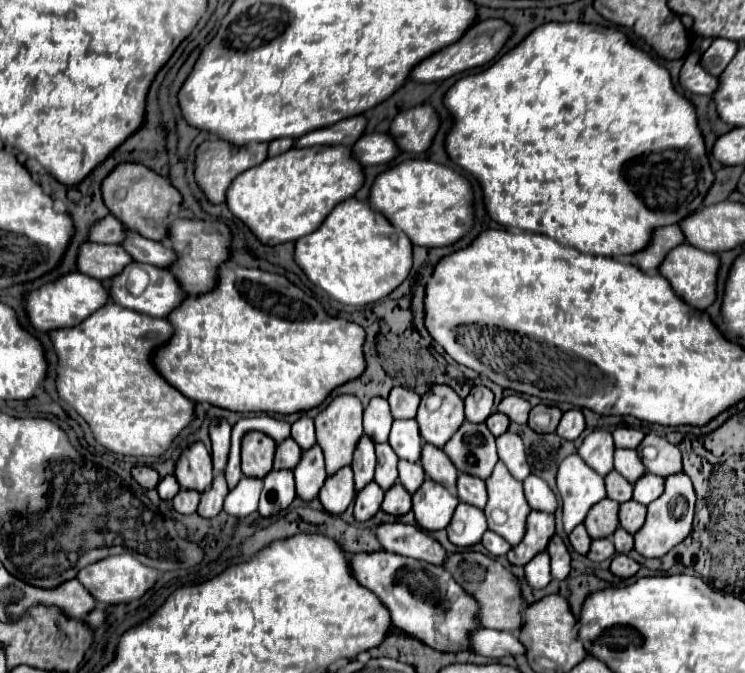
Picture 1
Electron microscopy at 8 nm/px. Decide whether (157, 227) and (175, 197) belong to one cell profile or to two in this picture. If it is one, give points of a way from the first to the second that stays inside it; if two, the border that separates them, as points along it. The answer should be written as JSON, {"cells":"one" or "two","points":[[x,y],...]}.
{"cells":"one","points":[[157,215]]}

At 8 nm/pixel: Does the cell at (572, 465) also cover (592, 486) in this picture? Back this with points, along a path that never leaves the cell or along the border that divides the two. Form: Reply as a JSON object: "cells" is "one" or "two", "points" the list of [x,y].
{"cells":"one","points":[[586,472]]}

